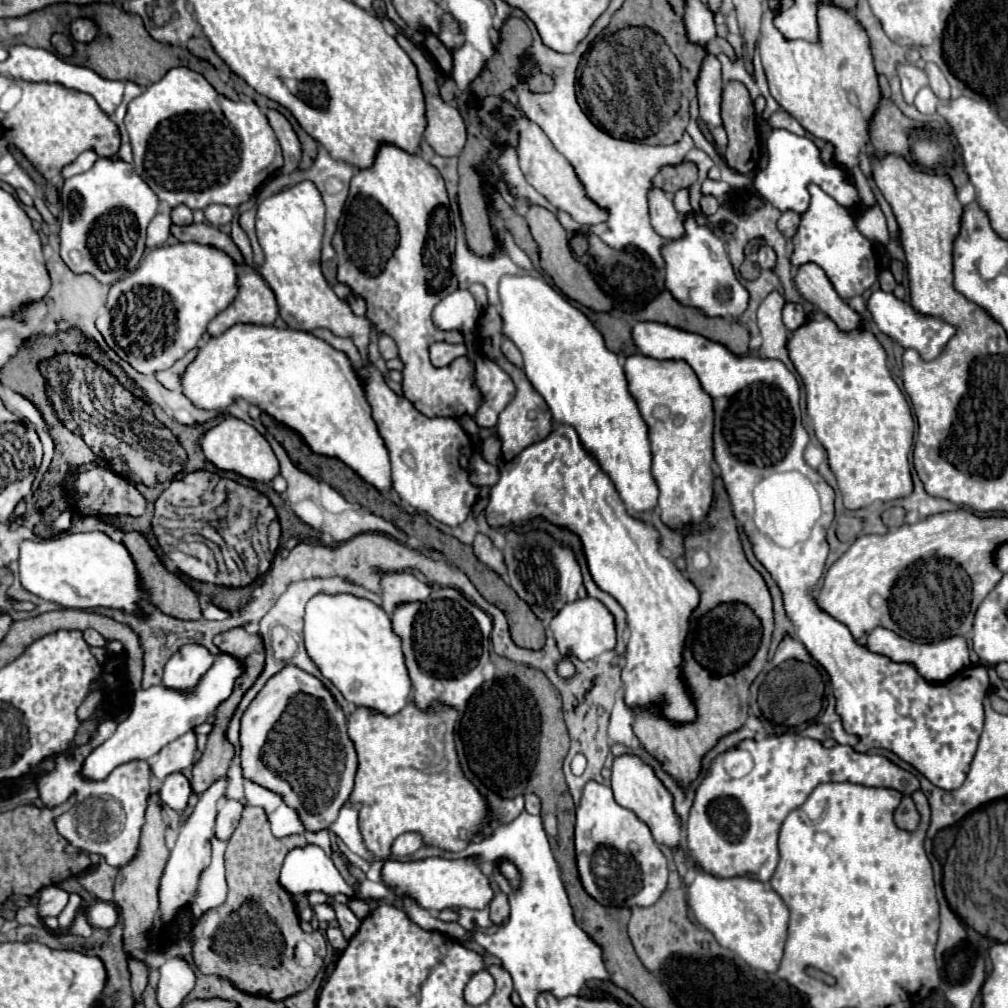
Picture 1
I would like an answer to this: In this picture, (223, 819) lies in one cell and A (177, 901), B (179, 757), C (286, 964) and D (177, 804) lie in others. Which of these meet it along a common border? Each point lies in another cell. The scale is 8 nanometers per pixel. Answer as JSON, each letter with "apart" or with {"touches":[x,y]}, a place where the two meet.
{"A":{"touches":[215,816]},"B":"apart","C":{"touches":[238,825]},"D":"apart"}

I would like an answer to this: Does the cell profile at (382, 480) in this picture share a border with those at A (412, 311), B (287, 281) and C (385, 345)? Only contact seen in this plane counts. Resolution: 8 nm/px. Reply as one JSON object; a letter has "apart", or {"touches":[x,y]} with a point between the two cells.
{"A":"apart","B":{"touches":[298,330]},"C":"apart"}

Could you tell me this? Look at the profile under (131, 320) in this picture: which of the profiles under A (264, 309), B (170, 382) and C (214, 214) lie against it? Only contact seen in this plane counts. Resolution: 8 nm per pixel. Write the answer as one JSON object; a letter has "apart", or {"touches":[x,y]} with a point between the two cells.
{"A":{"touches":[228,305]},"B":{"touches":[177,360]},"C":"apart"}

